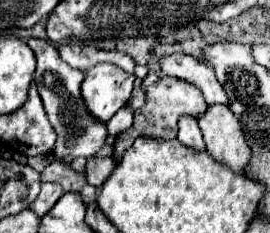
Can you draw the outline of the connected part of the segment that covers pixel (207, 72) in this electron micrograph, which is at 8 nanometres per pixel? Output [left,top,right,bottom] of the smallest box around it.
[159,52,229,104]

